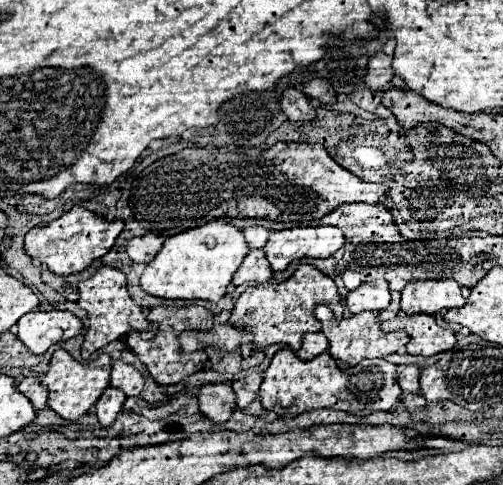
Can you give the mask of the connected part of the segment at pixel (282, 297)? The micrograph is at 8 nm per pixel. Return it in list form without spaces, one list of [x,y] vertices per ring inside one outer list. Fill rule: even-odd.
[[[300,264],[298,270],[280,284],[248,286],[232,308],[230,324],[246,326],[258,350],[264,350],[270,344],[284,344],[292,350],[298,350],[306,332],[320,332],[320,322],[314,318],[314,308],[318,304],[330,306],[330,280],[332,278],[322,274],[318,268]]]

